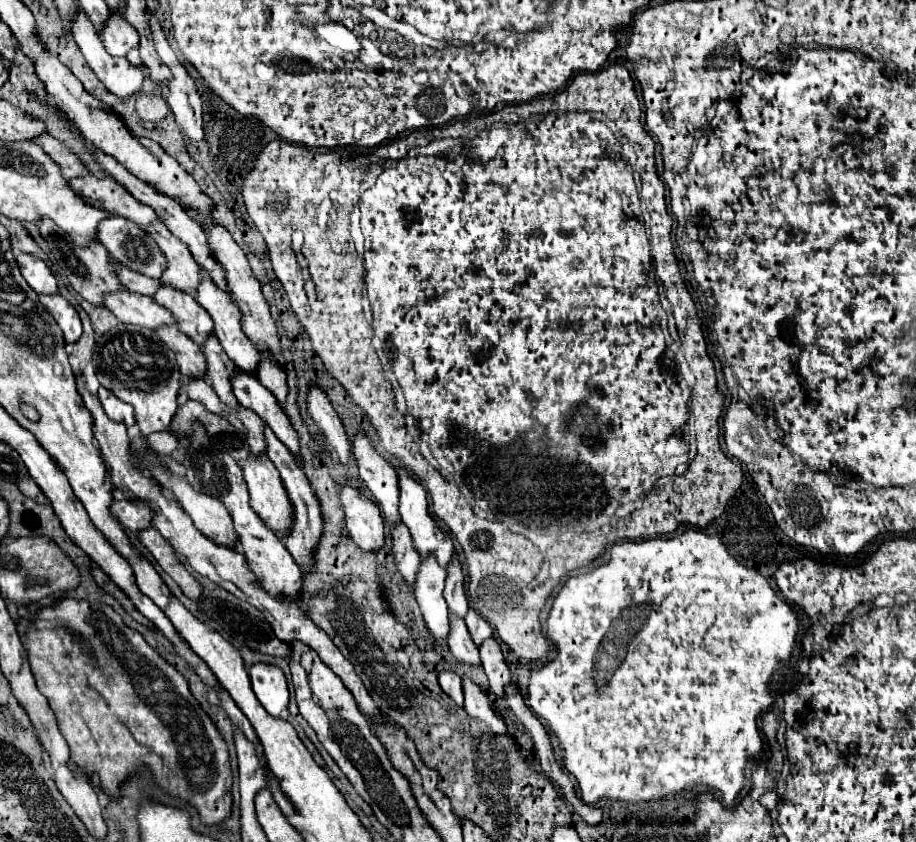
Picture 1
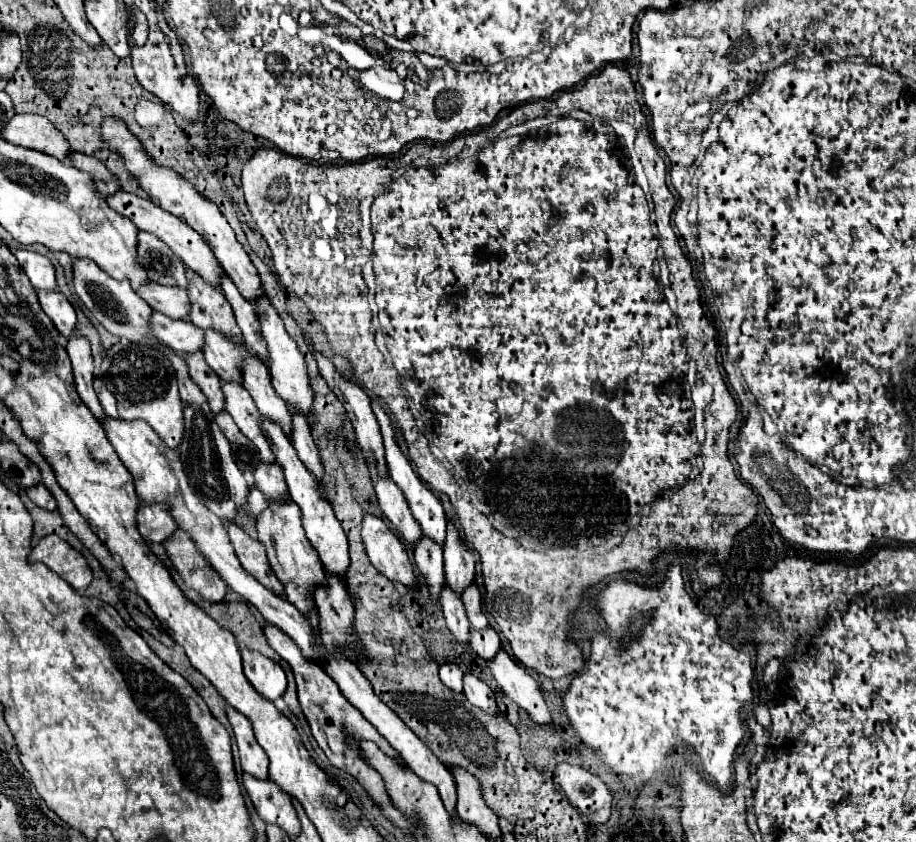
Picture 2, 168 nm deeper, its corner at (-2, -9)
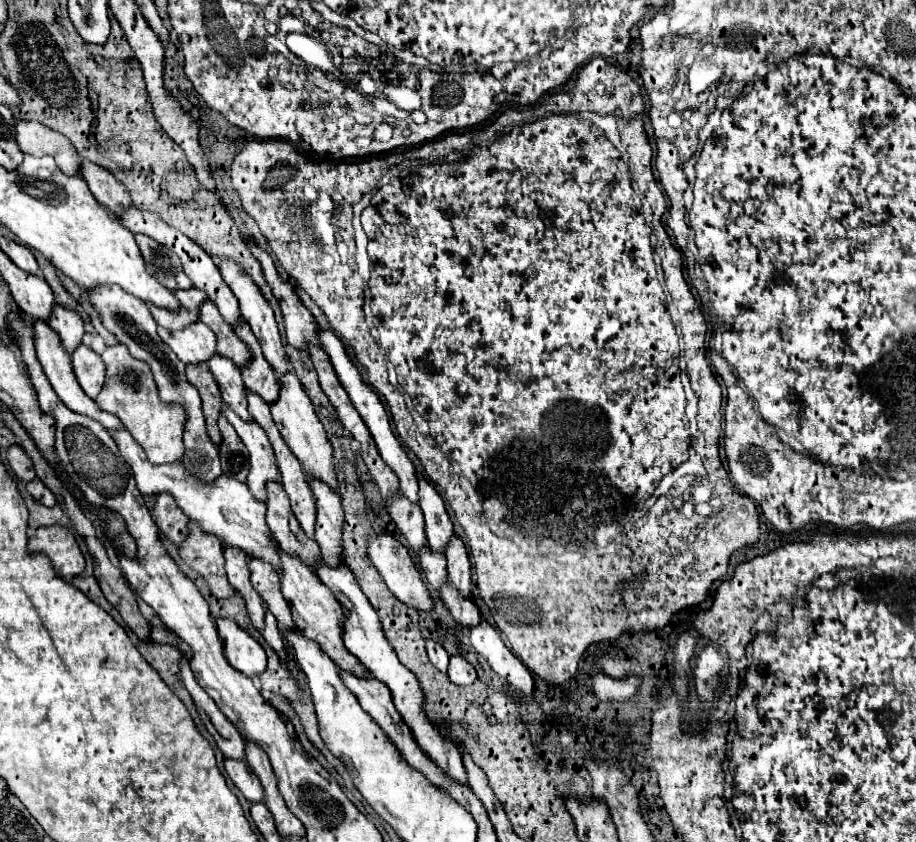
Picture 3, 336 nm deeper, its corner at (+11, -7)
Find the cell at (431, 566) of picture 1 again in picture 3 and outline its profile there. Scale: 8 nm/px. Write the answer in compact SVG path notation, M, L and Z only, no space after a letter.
M399 490L397 500L393 500L393 504L389 504L387 510L389 510L391 518L395 520L397 528L401 530L401 534L411 544L411 548L415 552L419 552L427 544L421 508L417 504L409 504L409 500L405 500L405 496L401 496L401 490Z

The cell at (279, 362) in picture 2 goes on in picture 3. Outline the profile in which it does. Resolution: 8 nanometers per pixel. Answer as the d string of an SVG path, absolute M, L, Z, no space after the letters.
M289 372L281 378L279 388L281 388L281 394L279 394L279 400L275 404L271 404L271 414L273 414L273 420L279 428L285 444L289 446L293 456L299 460L299 464L307 476L313 476L313 478L325 482L335 494L341 494L341 492L337 492L339 484L337 484L337 474L335 474L335 464L333 464L331 442L329 442L327 432L325 432L323 424L319 422L319 418L313 410L313 404L307 398L301 382L297 380L297 376L293 372Z

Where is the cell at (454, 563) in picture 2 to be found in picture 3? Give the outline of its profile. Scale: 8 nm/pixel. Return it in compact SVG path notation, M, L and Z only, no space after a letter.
M417 474L417 480L419 480L419 506L425 514L427 542L433 550L445 550L447 542L453 536L453 524L447 514L445 502L441 494L429 484L429 480L423 478L423 474Z

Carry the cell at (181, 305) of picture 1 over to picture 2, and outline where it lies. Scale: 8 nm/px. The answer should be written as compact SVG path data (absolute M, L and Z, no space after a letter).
M204 330L204 344L202 344L206 364L222 378L222 380L236 380L240 382L240 362L242 352L236 350L234 342L224 334L214 330Z

